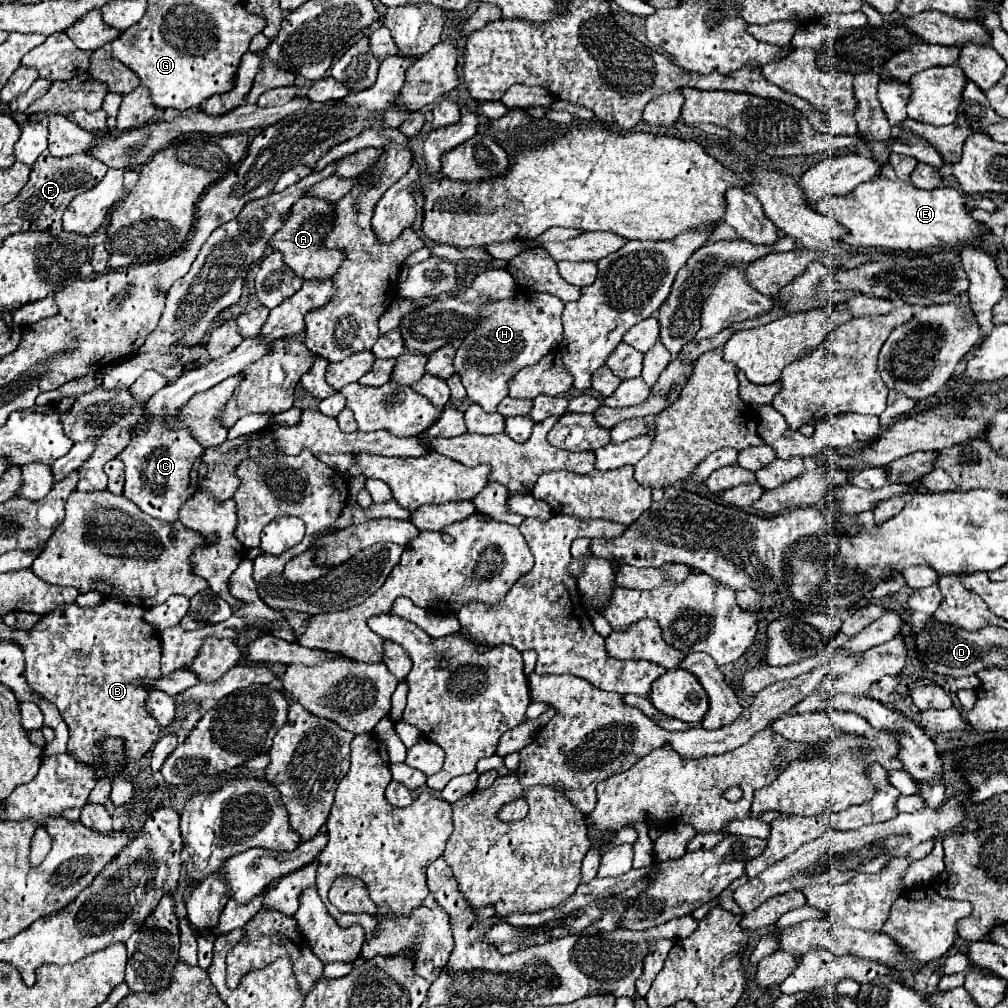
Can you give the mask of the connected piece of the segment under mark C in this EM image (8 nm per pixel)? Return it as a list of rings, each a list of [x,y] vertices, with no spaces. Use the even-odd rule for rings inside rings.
[[[248,338],[236,350],[226,354],[226,358],[218,358],[202,364],[200,368],[188,370],[178,380],[168,382],[162,390],[150,396],[150,400],[142,408],[144,424],[138,424],[134,430],[130,430],[130,444],[116,456],[126,466],[124,496],[128,500],[132,500],[136,506],[140,506],[140,510],[150,514],[152,518],[166,522],[178,520],[182,504],[198,490],[198,466],[202,462],[204,446],[194,440],[190,430],[172,430],[168,428],[168,422],[178,418],[180,408],[188,404],[194,394],[220,384],[228,376],[234,376],[242,372],[242,368],[268,356],[272,350],[272,342],[274,340],[266,338]]]

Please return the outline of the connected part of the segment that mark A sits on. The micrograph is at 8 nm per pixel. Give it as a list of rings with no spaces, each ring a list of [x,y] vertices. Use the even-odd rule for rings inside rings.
[[[302,196],[298,202],[294,202],[284,226],[270,238],[270,246],[274,250],[282,250],[286,264],[304,280],[332,276],[346,258],[346,254],[340,248],[328,248],[324,244],[326,236],[334,228],[334,216],[336,216],[334,202],[316,196]]]

